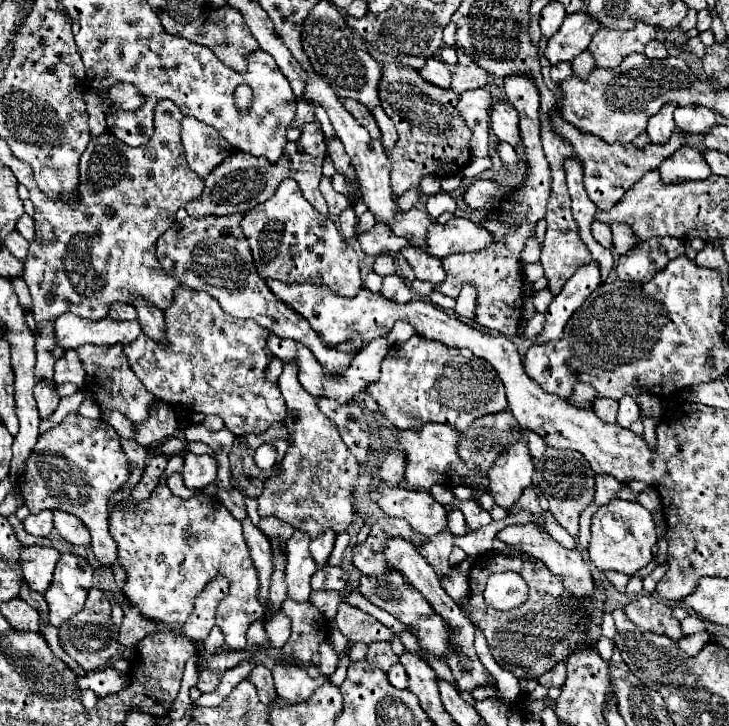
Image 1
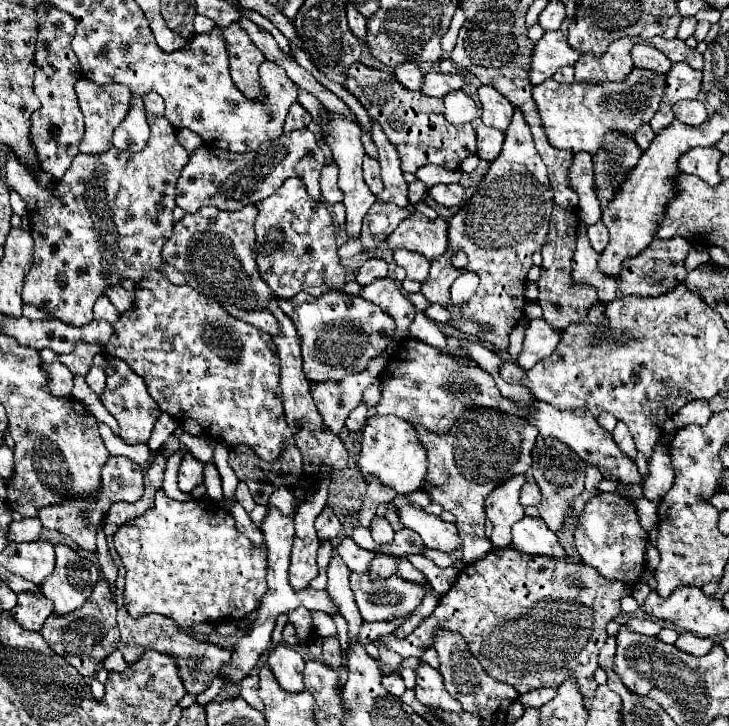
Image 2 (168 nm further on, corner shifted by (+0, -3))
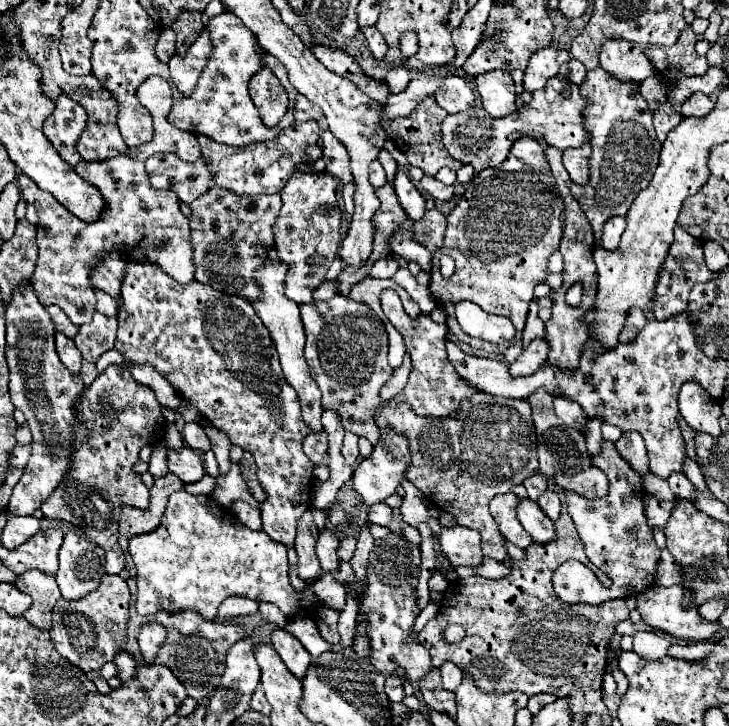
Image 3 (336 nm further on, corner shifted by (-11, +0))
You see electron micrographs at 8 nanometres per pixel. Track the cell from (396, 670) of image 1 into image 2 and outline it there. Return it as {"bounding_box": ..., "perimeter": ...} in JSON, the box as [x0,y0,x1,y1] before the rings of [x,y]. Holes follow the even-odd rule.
{"bounding_box":[382,673,406,697],"perimeter":[[[400,673],[384,675],[384,677],[382,677],[382,685],[384,685],[384,689],[388,689],[388,693],[392,693],[392,695],[396,695],[396,697],[400,697],[400,695],[406,691]]]}

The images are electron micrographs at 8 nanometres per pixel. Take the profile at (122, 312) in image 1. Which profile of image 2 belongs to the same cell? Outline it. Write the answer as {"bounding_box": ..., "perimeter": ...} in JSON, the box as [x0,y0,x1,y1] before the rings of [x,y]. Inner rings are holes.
{"bounding_box":[94,297,120,323],"perimeter":[[[100,297],[100,301],[96,301],[96,305],[94,305],[94,317],[106,319],[108,323],[116,323],[120,313],[114,309],[114,305],[106,297]]]}

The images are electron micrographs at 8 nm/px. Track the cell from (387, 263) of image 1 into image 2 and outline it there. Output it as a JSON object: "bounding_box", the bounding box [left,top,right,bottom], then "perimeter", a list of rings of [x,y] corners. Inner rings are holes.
{"bounding_box":[356,259,388,285],"perimeter":[[[368,259],[368,261],[360,267],[356,281],[358,281],[360,285],[368,285],[368,283],[380,279],[380,277],[386,277],[386,275],[388,275],[388,263],[386,263],[384,259]]]}

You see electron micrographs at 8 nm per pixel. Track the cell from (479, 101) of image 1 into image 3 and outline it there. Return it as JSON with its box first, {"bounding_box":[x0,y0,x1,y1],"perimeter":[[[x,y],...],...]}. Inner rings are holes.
{"bounding_box":[433,76,475,114],"perimeter":[[[447,76],[443,84],[433,92],[433,98],[435,102],[439,102],[443,110],[447,110],[449,114],[455,114],[471,108],[475,94],[465,78]]]}

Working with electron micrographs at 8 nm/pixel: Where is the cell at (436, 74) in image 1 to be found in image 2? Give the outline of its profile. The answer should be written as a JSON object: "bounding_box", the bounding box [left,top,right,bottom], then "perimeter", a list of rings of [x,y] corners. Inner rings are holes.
{"bounding_box":[394,61,424,91],"perimeter":[[[406,61],[406,63],[398,65],[398,67],[394,69],[394,73],[396,73],[396,79],[398,79],[404,87],[408,87],[408,89],[412,89],[412,91],[420,91],[420,89],[424,87],[424,73],[422,73],[420,67],[418,67],[416,63],[412,63],[412,61]]]}

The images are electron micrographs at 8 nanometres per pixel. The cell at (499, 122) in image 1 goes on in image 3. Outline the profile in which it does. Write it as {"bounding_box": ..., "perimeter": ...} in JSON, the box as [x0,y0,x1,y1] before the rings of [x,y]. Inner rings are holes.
{"bounding_box":[475,70,517,118],"perimeter":[[[495,70],[475,76],[475,88],[481,94],[483,108],[493,116],[501,118],[517,110],[515,106],[515,84],[509,72]]]}

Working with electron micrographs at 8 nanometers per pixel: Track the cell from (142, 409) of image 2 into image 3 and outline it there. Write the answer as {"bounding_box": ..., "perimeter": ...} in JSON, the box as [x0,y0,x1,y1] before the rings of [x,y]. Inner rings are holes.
{"bounding_box":[41,366,167,574],"perimeter":[[[109,366],[101,372],[75,402],[75,414],[79,428],[73,432],[71,470],[67,470],[51,498],[43,502],[41,512],[45,518],[67,520],[83,530],[91,542],[105,548],[105,572],[119,574],[125,568],[125,556],[117,542],[119,514],[125,502],[135,502],[135,508],[149,506],[149,490],[131,466],[139,462],[141,446],[161,440],[167,422],[155,392],[135,382],[123,366]]]}

